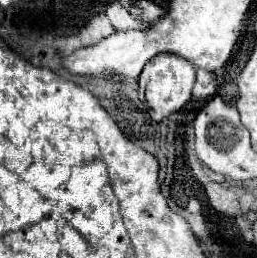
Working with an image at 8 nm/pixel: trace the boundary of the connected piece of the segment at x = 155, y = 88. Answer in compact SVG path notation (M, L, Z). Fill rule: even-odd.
M157 54L147 62L143 74L139 76L139 98L143 100L149 116L155 122L159 122L169 114L179 112L189 102L193 84L195 84L195 66L189 60L173 54Z

